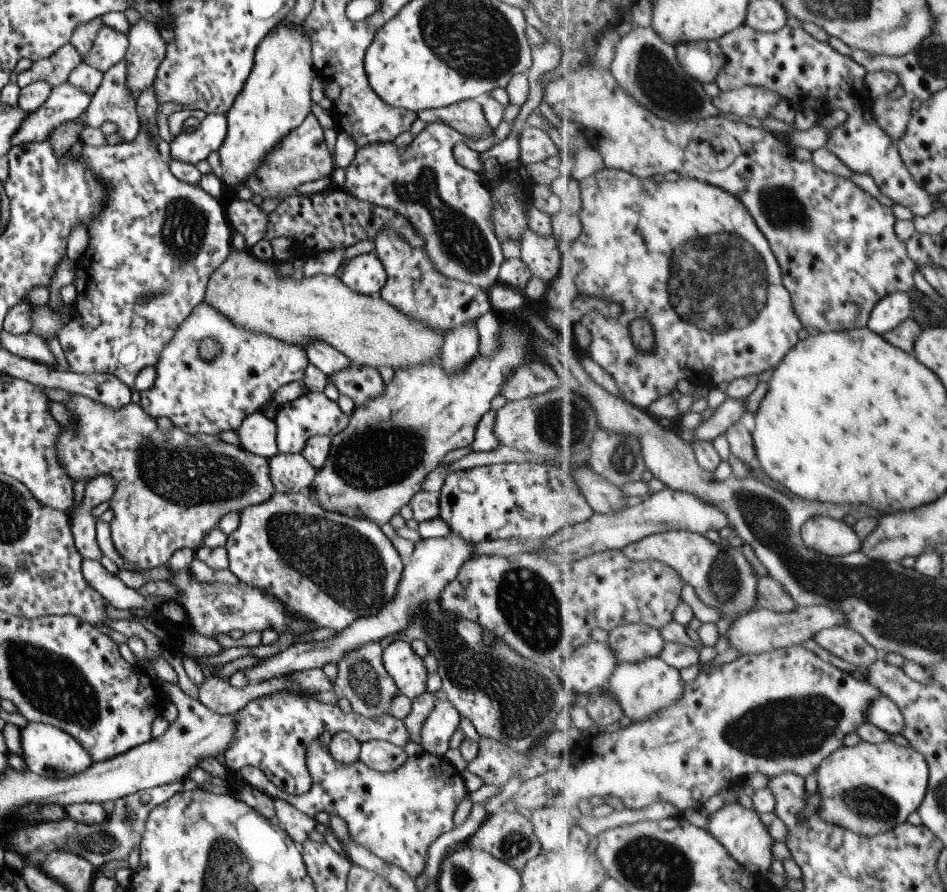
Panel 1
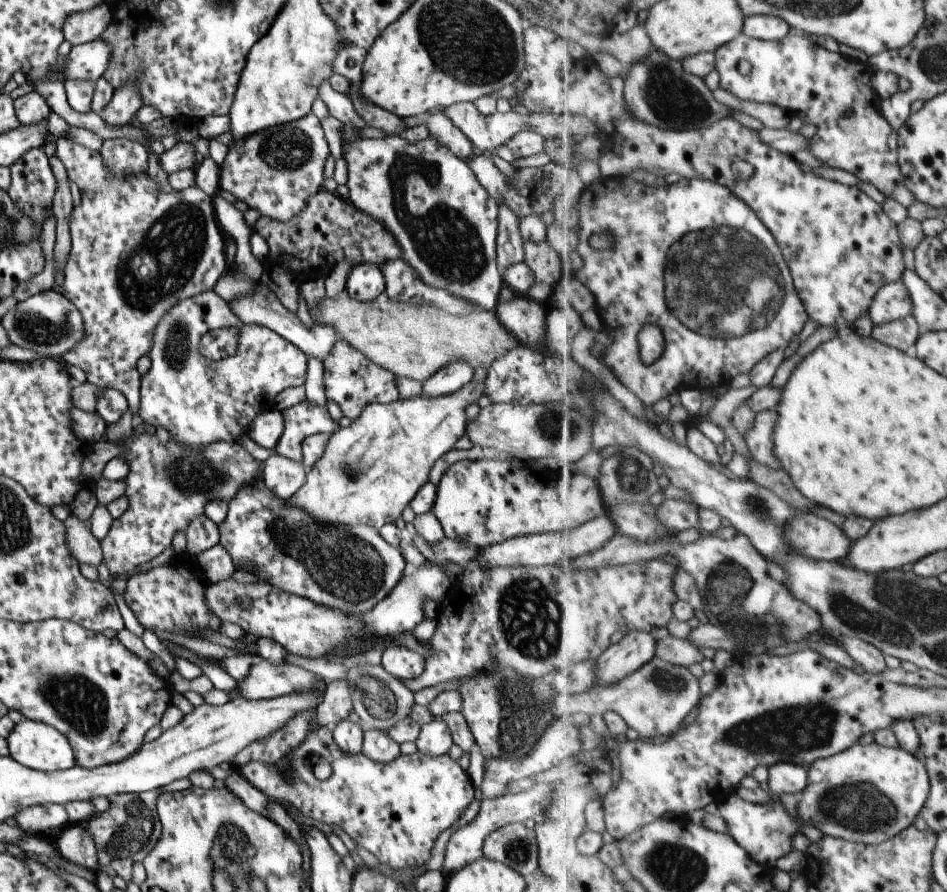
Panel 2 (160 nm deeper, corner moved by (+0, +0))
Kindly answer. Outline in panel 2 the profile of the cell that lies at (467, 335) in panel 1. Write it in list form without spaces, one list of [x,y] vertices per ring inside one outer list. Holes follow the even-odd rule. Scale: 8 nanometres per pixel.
[[[453,360],[421,383],[423,396],[443,396],[457,392],[472,380],[473,368],[463,360]]]

